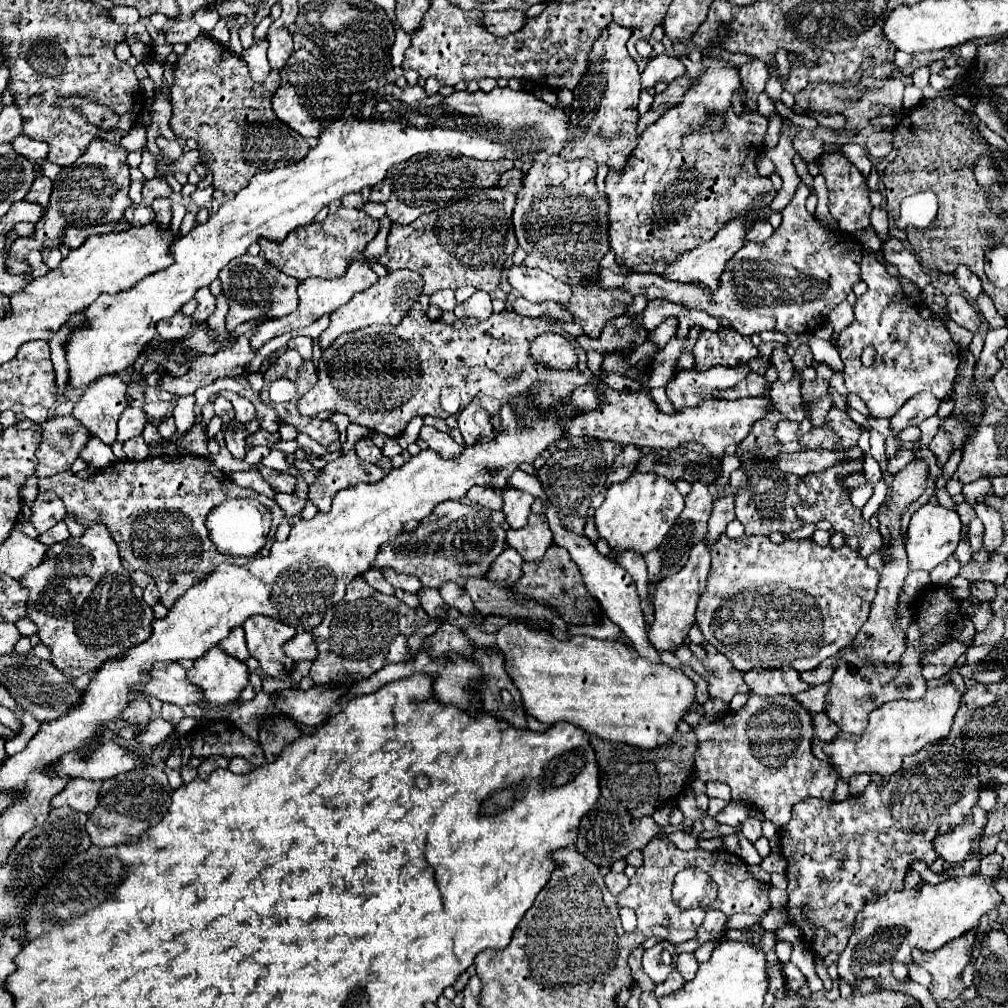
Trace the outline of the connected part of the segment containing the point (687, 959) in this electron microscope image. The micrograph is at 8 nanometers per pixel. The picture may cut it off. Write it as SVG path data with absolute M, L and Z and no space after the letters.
M681 953L677 957L677 971L683 975L685 981L691 981L695 977L697 967L699 967L699 963L697 963L697 959L695 959L693 953Z

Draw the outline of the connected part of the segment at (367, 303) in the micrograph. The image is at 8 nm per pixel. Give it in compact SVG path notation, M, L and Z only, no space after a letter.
M401 269L401 271L389 273L385 277L379 277L379 281L373 287L369 287L363 293L357 293L349 303L339 307L339 311L331 313L329 327L325 329L325 333L319 335L319 347L327 349L339 335L349 333L349 331L357 331L357 329L363 329L363 327L369 327L369 325L375 325L375 323L379 323L379 325L399 325L401 319L415 305L417 295L421 293L421 287L423 287L421 275L417 275L413 271L407 271L407 269Z

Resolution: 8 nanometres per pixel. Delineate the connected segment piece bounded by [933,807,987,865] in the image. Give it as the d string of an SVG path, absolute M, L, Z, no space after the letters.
M973 807L971 815L963 819L959 827L949 829L943 835L935 837L935 853L949 865L961 865L971 849L971 841L977 833L983 833L983 827L987 823L987 811L981 807Z

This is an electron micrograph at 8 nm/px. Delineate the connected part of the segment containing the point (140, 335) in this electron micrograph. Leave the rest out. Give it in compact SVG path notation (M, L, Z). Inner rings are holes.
M495 87L491 93L467 93L459 91L447 97L447 107L459 113L459 121L467 121L469 127L453 125L453 127L441 127L439 123L429 127L413 127L403 121L381 121L371 119L369 115L361 115L361 107L355 107L355 95L351 97L351 103L347 107L347 119L337 119L331 123L329 129L323 131L319 137L319 144L310 149L309 155L293 165L271 169L271 171L259 171L245 189L241 189L233 199L225 201L215 215L209 217L205 225L199 225L191 229L185 237L177 237L171 245L173 265L157 271L155 275L147 275L141 279L135 287L127 291L119 291L115 295L99 295L91 305L83 309L85 321L77 327L77 331L71 331L71 337L67 339L65 355L69 363L69 385L73 387L87 387L89 383L97 381L105 375L119 375L121 371L133 367L137 357L143 353L143 349L155 339L155 325L161 319L173 317L179 307L193 299L195 291L199 287L209 287L213 279L217 279L219 271L235 257L241 257L247 253L249 245L259 241L261 237L267 237L271 241L283 241L293 229L311 223L315 215L321 211L321 207L329 205L333 199L341 199L349 193L359 193L363 187L373 187L381 183L389 171L391 165L407 161L413 155L421 155L427 151L455 151L465 157L481 159L481 161L501 161L501 159L521 159L529 163L547 163L547 157L553 153L559 153L563 145L567 145L567 125L569 115L565 115L561 109L547 105L545 101L537 99L531 93L525 91L513 91L509 87L501 89Z

